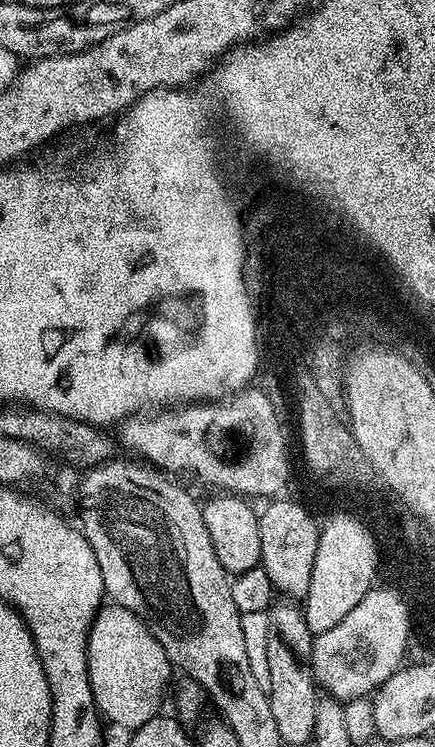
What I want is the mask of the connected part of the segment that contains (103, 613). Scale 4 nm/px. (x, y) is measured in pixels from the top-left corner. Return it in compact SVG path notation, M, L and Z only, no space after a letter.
M108 604L96 613L88 635L87 672L91 682L91 692L94 694L96 707L101 715L107 721L109 719L122 728L135 730L161 713L162 700L174 669L165 648L154 638L152 629L144 622L143 617L120 605Z

